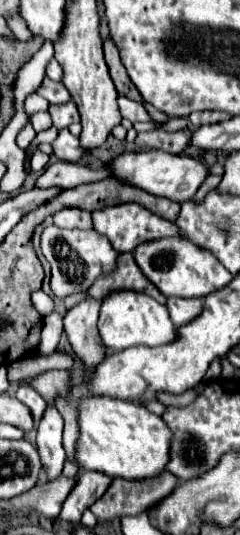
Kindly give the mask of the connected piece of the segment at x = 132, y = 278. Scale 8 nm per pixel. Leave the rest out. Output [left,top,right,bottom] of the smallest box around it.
[92,253,166,303]

